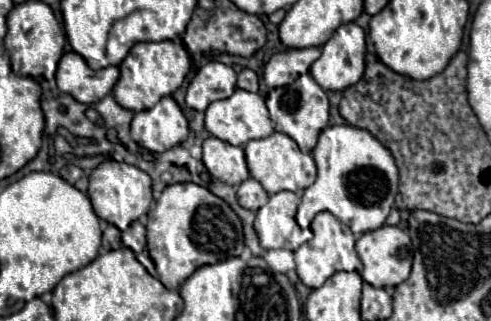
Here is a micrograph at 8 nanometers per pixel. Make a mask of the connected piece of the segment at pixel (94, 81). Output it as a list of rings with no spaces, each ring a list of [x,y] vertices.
[[[69,51],[61,57],[57,65],[57,87],[63,93],[69,93],[79,103],[97,103],[113,91],[113,85],[119,79],[119,67],[105,67],[93,71],[85,59]]]

